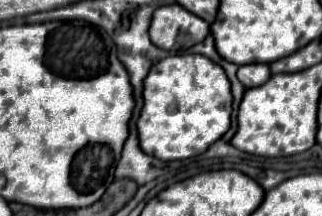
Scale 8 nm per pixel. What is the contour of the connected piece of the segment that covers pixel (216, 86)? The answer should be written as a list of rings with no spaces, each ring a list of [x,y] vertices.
[[[200,54],[162,58],[144,80],[144,108],[138,118],[138,140],[144,154],[158,160],[184,160],[208,150],[230,126],[232,92],[222,66]]]

